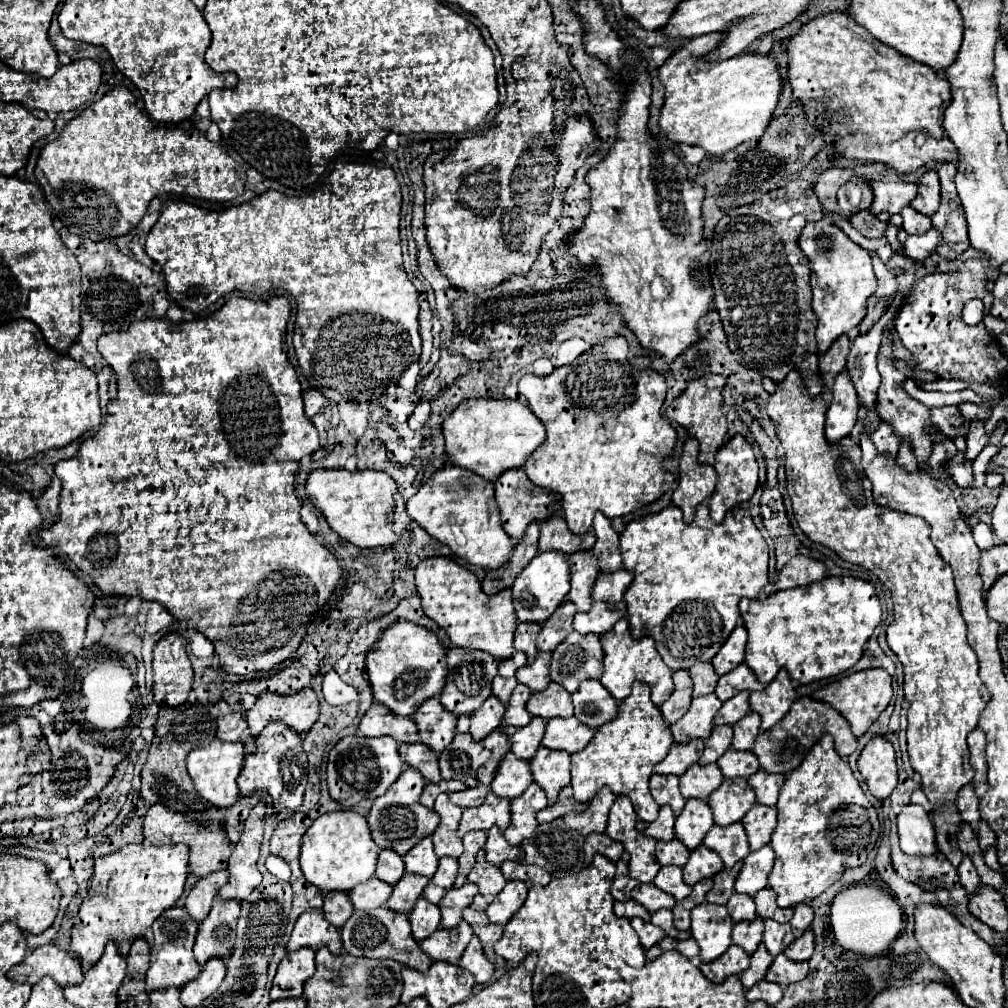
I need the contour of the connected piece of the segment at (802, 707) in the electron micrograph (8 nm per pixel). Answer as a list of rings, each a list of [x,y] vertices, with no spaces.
[[[802,696],[792,704],[790,712],[774,728],[770,728],[766,732],[760,732],[752,752],[758,756],[762,770],[774,772],[774,774],[788,774],[796,766],[800,766],[804,756],[822,738],[822,734],[832,734],[834,736],[836,752],[840,756],[850,756],[856,750],[856,736],[852,734],[852,730],[848,726],[848,720],[840,712],[836,712],[832,706],[828,706],[826,702],[814,700],[810,696]]]

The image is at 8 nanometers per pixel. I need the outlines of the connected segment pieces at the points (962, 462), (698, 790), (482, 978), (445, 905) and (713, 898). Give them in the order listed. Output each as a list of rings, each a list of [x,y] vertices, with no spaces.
[[[958,451],[958,454],[946,466],[948,466],[948,474],[954,478],[954,482],[958,482],[958,486],[970,488],[974,484],[972,464],[965,459],[964,453]]]
[[[716,764],[708,766],[688,766],[686,774],[680,776],[680,790],[684,798],[702,798],[706,800],[710,792],[714,792],[722,784],[724,776],[720,774],[720,768]]]
[[[476,936],[466,946],[466,950],[462,954],[462,960],[460,960],[460,966],[470,970],[478,984],[486,984],[494,976],[494,964],[484,956],[484,950],[482,950],[480,940]]]
[[[466,882],[460,888],[448,890],[448,894],[438,904],[440,912],[442,912],[440,926],[454,928],[462,920],[462,910],[472,904],[476,894],[478,894],[478,890],[476,890],[476,886],[472,886],[472,882]]]
[[[738,862],[732,868],[720,870],[720,874],[714,876],[714,886],[706,894],[706,900],[708,902],[714,902],[714,904],[726,904],[728,898],[732,896],[732,892],[734,892],[734,880],[736,880],[740,868],[742,868],[742,862]]]

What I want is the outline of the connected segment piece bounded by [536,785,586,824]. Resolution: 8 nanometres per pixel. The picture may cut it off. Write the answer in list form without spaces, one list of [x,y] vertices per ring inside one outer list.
[[[568,785],[559,793],[558,802],[556,802],[556,804],[546,806],[544,810],[540,810],[540,812],[536,814],[536,816],[538,816],[538,822],[540,822],[540,824],[544,824],[544,822],[552,822],[554,818],[560,818],[560,816],[564,816],[564,814],[570,812],[570,810],[580,812],[580,810],[586,808],[586,804],[580,804],[580,802],[576,802],[572,797],[573,790],[571,785]]]

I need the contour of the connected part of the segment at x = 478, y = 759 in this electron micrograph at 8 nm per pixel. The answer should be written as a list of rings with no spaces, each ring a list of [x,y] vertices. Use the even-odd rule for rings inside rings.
[[[456,734],[448,750],[440,752],[440,772],[444,780],[460,780],[466,786],[476,786],[478,768],[490,758],[490,750],[486,750],[480,742],[474,742],[472,734]]]

